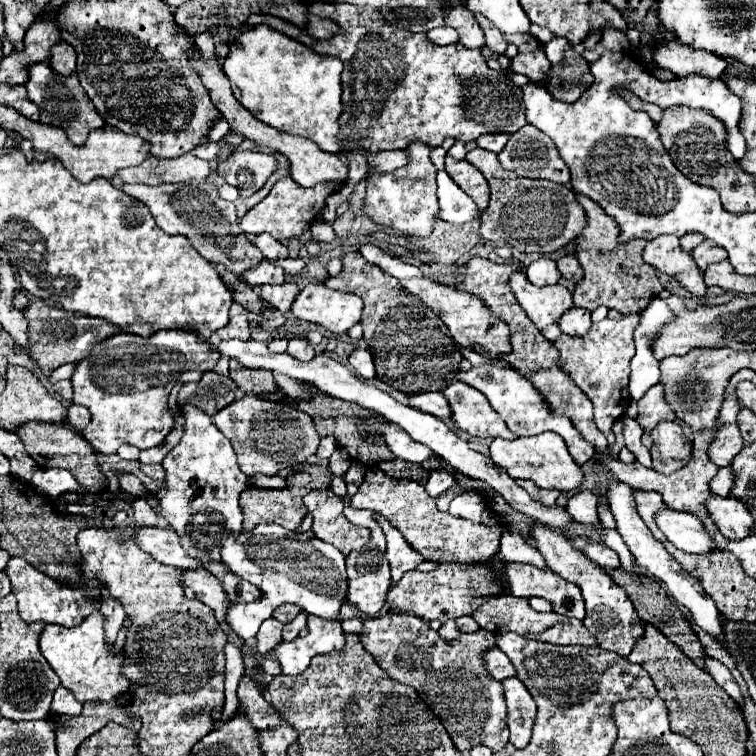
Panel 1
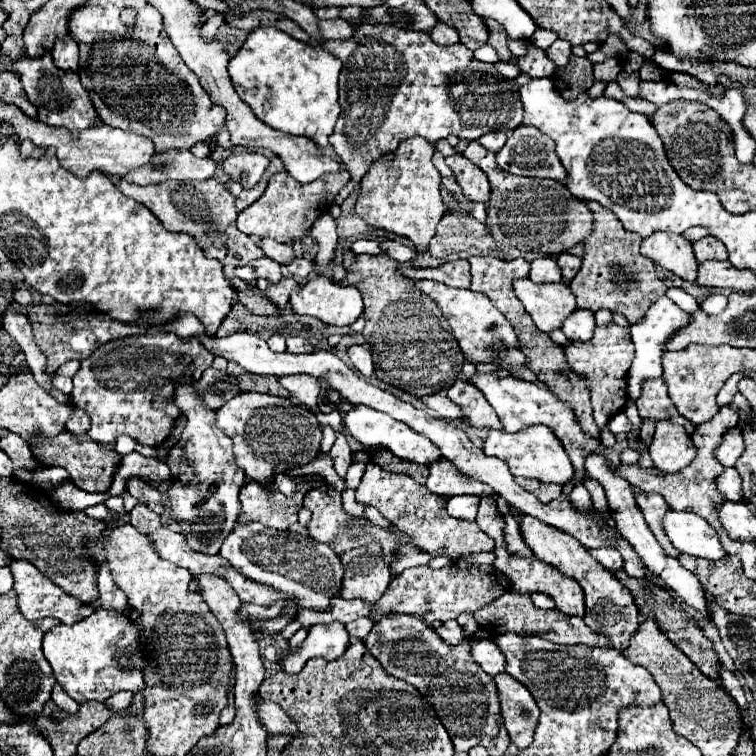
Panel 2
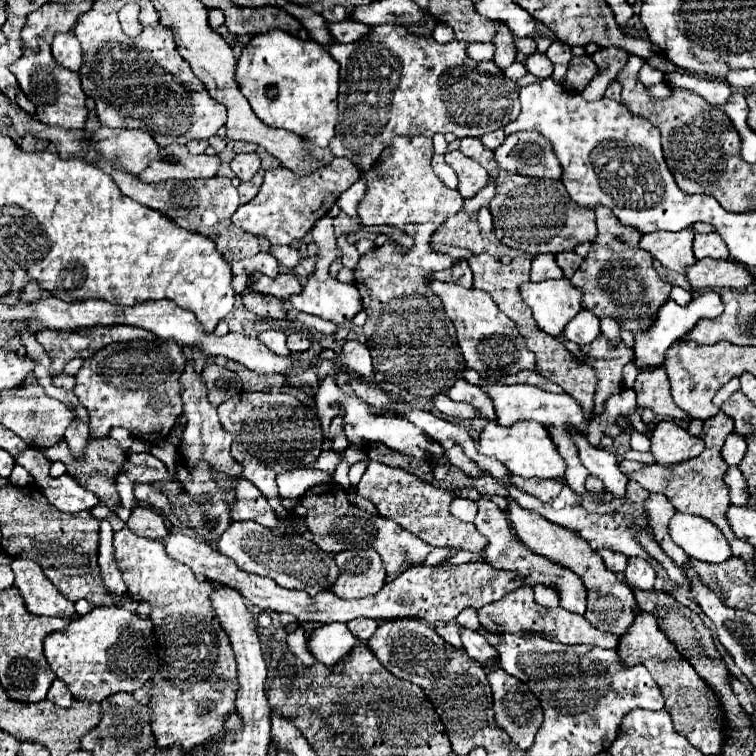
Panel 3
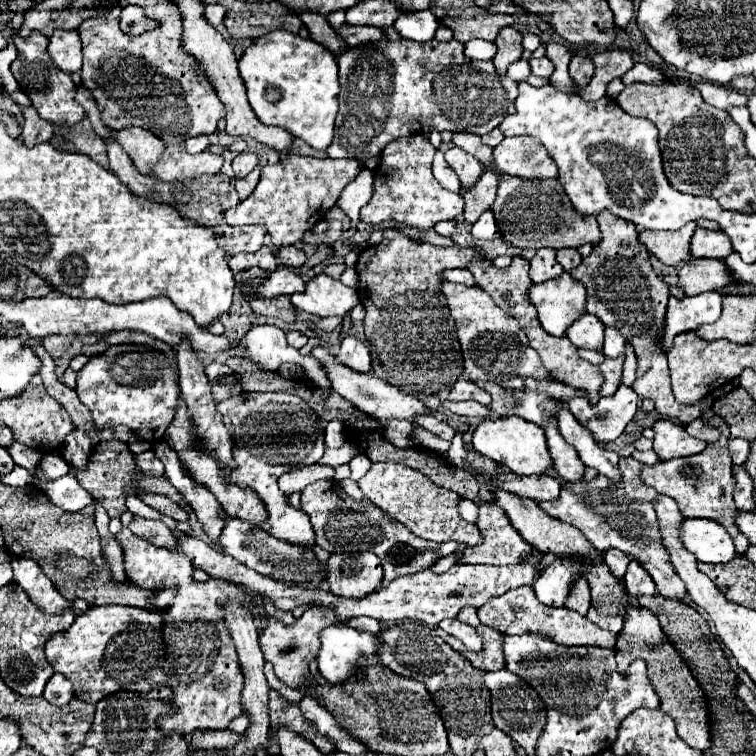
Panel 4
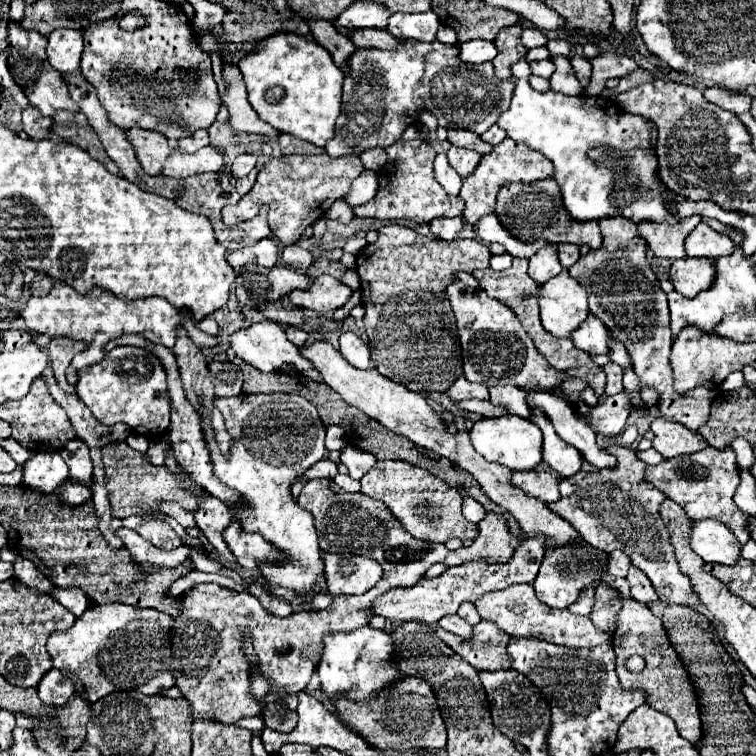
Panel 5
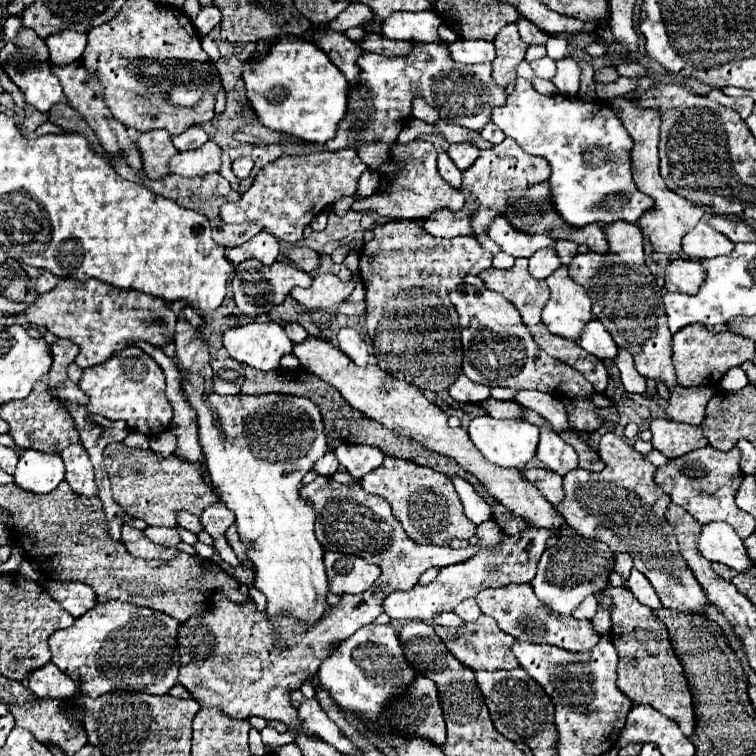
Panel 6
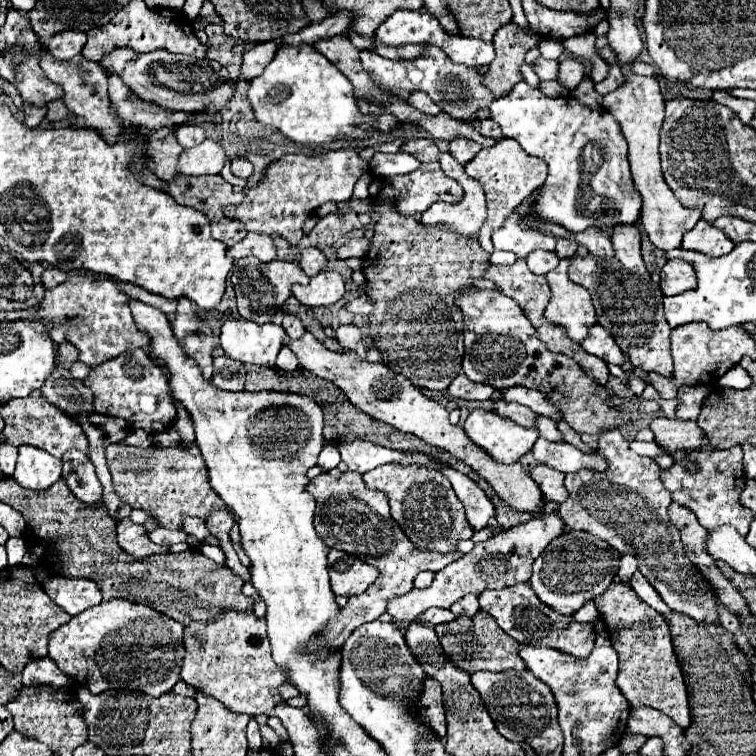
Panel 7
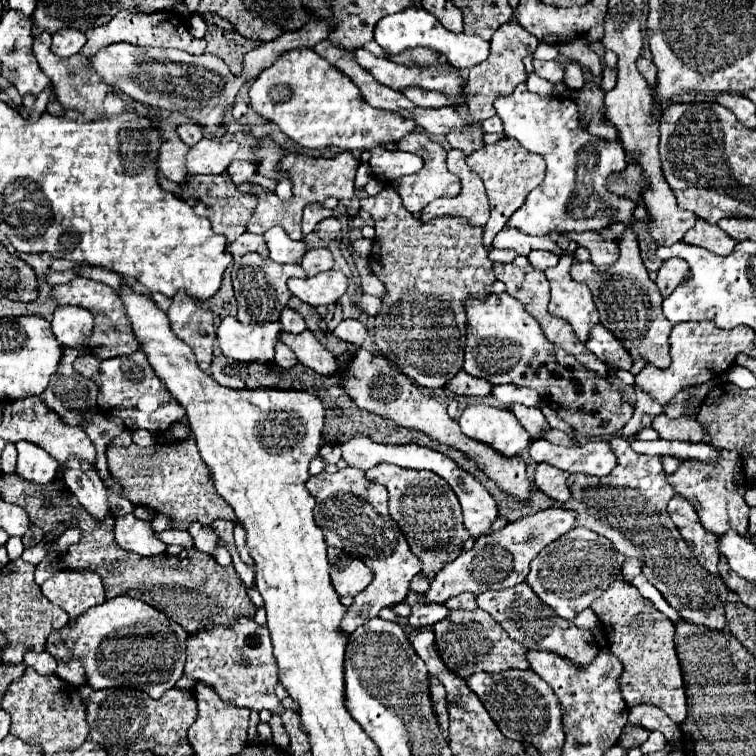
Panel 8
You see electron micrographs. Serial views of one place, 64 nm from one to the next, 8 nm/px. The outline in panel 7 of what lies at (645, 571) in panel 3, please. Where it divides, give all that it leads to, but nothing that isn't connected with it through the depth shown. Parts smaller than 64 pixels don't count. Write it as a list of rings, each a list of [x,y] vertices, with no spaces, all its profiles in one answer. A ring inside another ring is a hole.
[[[636,572],[636,574],[632,576],[630,586],[636,590],[636,594],[638,594],[638,596],[648,604],[648,606],[652,606],[654,610],[658,610],[660,614],[670,612],[670,608],[666,606],[666,602],[660,598],[660,594],[650,586],[650,582],[648,582],[640,572]]]

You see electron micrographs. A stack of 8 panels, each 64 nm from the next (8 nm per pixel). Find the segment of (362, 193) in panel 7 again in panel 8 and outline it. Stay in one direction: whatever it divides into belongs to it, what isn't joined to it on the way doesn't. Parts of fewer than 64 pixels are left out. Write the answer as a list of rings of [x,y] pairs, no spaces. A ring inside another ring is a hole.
[[[362,162],[360,166],[358,166],[358,176],[356,176],[356,188],[364,188],[370,180],[374,178],[374,174],[372,174],[372,170],[370,170],[370,164],[368,162]]]

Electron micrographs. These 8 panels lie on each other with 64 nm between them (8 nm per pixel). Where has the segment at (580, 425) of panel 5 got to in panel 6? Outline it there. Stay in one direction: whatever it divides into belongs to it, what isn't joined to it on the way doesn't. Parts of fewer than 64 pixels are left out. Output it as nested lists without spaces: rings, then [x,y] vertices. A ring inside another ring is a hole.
[[[518,390],[514,398],[524,408],[536,410],[540,416],[544,416],[552,424],[554,432],[562,432],[566,428],[572,428],[568,424],[564,404],[558,398],[554,398],[552,394],[544,394],[544,392],[538,392],[538,390]]]

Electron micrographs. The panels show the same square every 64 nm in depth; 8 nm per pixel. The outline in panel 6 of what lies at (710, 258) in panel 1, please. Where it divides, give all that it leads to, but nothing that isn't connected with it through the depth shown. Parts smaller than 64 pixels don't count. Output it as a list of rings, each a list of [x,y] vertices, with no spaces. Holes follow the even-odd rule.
[[[700,220],[682,240],[682,252],[690,258],[714,258],[730,250],[734,250],[734,242],[728,242],[728,238],[716,232],[706,220]]]

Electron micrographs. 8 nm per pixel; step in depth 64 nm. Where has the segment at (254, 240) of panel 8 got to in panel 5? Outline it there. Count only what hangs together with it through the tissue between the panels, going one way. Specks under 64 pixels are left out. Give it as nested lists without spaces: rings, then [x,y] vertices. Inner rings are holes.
[[[262,238],[256,244],[244,246],[228,254],[228,264],[232,268],[240,268],[244,264],[260,264],[266,268],[276,266],[278,260],[278,242],[274,238]]]

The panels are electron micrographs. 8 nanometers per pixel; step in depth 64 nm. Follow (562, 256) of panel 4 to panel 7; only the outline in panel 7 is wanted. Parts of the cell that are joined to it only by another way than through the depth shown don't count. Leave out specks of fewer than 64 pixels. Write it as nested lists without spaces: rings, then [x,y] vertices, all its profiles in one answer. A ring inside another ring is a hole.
[[[558,238],[558,246],[556,246],[556,254],[560,258],[572,258],[574,252],[576,252],[578,244],[574,240],[568,240],[568,238]]]

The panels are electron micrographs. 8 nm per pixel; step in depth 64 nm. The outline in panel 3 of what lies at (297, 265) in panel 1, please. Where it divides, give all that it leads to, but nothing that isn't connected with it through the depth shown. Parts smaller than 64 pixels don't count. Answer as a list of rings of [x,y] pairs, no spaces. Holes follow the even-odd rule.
[[[310,256],[310,258],[300,260],[300,264],[294,268],[294,274],[298,274],[298,276],[310,276],[314,272],[314,268],[316,268],[316,260],[318,260],[318,256]]]

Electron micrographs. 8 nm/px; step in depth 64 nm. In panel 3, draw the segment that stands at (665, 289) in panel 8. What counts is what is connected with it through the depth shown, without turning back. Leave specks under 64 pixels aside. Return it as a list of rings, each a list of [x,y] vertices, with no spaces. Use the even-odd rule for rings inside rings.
[[[704,258],[686,268],[686,280],[690,282],[692,292],[716,290],[716,288],[734,288],[742,290],[752,284],[752,276],[738,264],[730,260],[712,260]]]

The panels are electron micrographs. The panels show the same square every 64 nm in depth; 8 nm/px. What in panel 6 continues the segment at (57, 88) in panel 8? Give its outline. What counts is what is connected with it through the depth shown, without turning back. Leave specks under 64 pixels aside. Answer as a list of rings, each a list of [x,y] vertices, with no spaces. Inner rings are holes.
[[[76,60],[68,66],[56,66],[56,64],[50,64],[50,72],[60,80],[62,88],[64,88],[64,94],[68,98],[68,104],[80,112],[80,116],[88,122],[88,126],[94,130],[94,134],[98,136],[102,148],[110,154],[116,154],[120,150],[126,152],[126,160],[128,164],[134,168],[134,170],[142,170],[142,158],[140,158],[140,152],[136,150],[136,144],[128,138],[128,132],[126,132],[126,126],[120,124],[108,110],[106,102],[104,102],[104,86],[100,82],[100,78],[96,76],[96,72],[88,72],[88,68],[84,66],[82,60]]]

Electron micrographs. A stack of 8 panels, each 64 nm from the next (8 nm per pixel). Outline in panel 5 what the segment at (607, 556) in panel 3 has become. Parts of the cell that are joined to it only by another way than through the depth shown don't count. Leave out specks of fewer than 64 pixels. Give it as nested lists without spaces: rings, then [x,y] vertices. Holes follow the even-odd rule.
[[[622,550],[612,552],[610,558],[608,558],[608,570],[614,576],[626,576],[628,570],[630,570],[630,566],[632,566],[632,562],[630,562],[630,558]]]

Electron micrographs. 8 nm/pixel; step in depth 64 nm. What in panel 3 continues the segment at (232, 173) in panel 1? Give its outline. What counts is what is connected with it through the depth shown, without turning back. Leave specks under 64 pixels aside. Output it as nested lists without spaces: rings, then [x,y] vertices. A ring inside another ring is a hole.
[[[236,154],[234,160],[230,162],[230,168],[242,182],[246,182],[260,168],[260,158],[258,158],[258,154]]]

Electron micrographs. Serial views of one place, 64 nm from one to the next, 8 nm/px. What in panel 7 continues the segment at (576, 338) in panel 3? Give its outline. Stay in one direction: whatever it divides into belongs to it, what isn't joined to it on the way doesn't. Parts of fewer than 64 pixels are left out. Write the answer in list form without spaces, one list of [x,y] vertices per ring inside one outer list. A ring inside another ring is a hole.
[[[600,324],[592,326],[592,330],[588,330],[588,338],[584,338],[582,348],[588,354],[594,354],[608,364],[618,364],[618,366],[624,364],[624,352],[616,346],[614,338]]]

